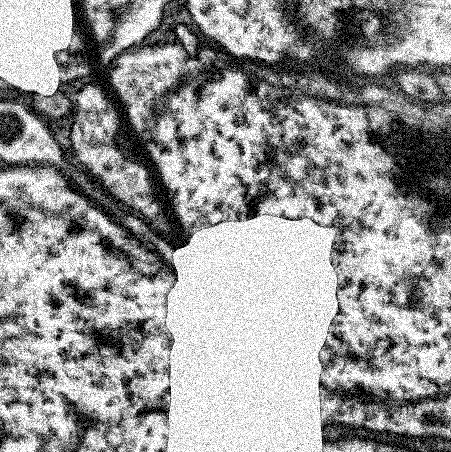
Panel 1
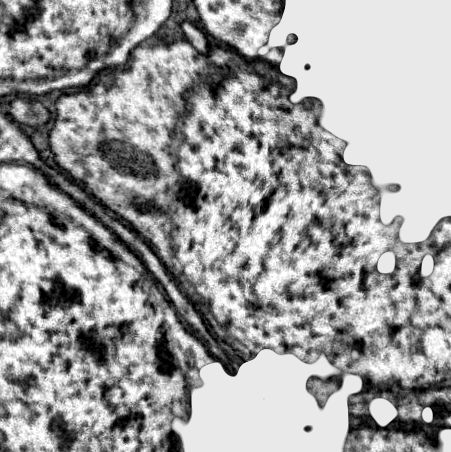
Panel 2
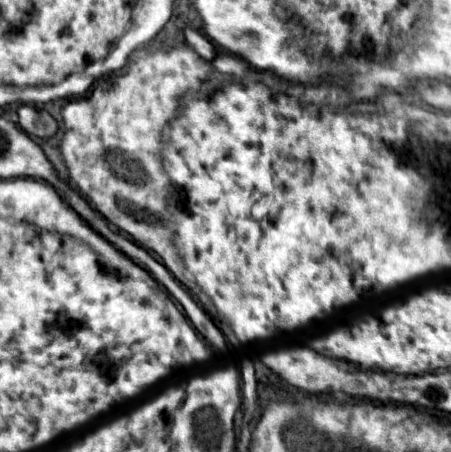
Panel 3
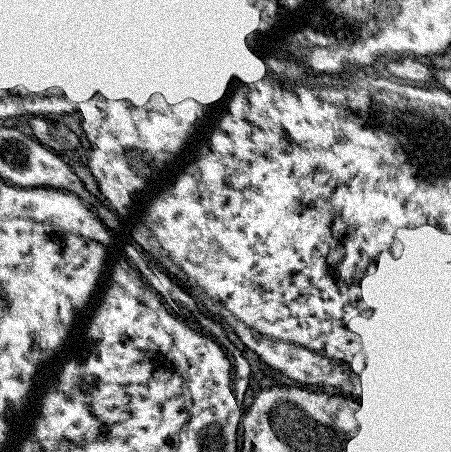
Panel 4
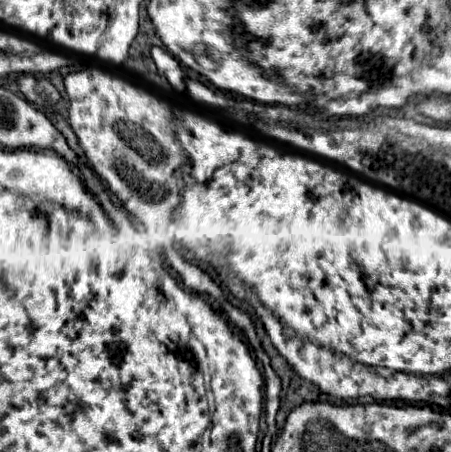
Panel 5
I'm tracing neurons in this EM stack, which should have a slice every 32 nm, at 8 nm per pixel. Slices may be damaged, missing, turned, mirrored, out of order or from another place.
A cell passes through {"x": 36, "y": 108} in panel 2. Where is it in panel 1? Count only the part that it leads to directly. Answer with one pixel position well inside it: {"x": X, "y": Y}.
{"x": 49, "y": 101}

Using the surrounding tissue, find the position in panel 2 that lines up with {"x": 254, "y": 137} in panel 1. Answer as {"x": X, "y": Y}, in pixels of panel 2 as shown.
{"x": 270, "y": 131}

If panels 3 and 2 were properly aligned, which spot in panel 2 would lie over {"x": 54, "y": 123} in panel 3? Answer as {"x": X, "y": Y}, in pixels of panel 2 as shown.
{"x": 48, "y": 114}

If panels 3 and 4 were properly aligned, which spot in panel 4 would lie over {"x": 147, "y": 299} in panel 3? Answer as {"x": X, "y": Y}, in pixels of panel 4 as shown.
{"x": 121, "y": 282}

